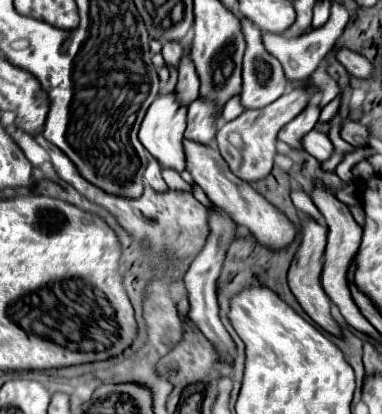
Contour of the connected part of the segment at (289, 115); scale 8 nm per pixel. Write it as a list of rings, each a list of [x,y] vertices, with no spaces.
[[[293,89],[291,93],[285,93],[285,95],[281,95],[277,101],[273,101],[271,105],[267,105],[267,107],[263,107],[263,109],[249,109],[249,111],[243,111],[237,119],[233,119],[233,121],[229,121],[229,123],[225,123],[219,131],[217,131],[217,147],[219,147],[219,153],[221,153],[221,157],[227,161],[227,165],[229,165],[229,169],[239,177],[239,179],[243,179],[243,181],[257,181],[257,179],[263,179],[263,177],[267,177],[269,175],[269,171],[271,171],[271,167],[273,167],[273,157],[275,157],[275,143],[277,143],[277,131],[285,125],[285,123],[289,123],[307,103],[309,103],[309,99],[311,99],[311,93],[315,93],[317,89],[313,89],[313,91],[303,91],[303,89]]]

